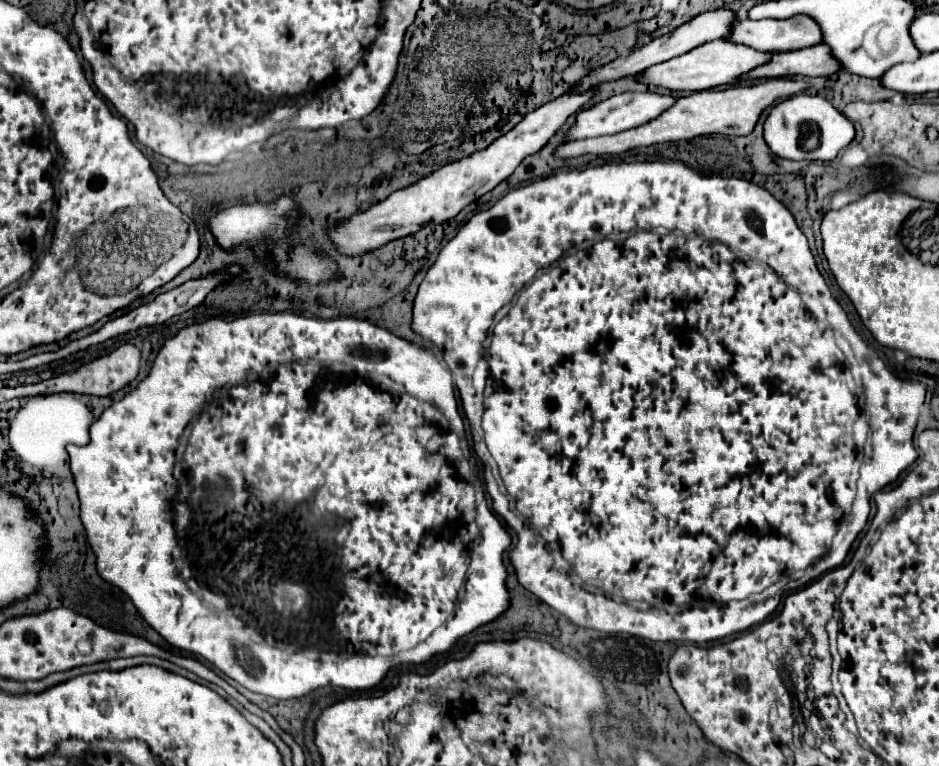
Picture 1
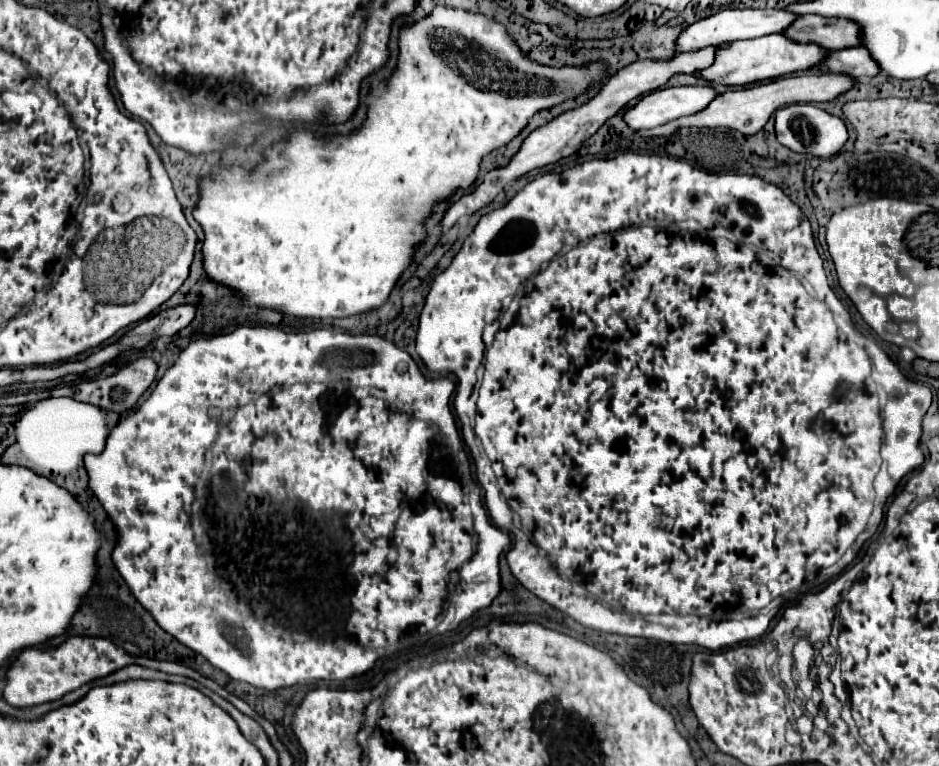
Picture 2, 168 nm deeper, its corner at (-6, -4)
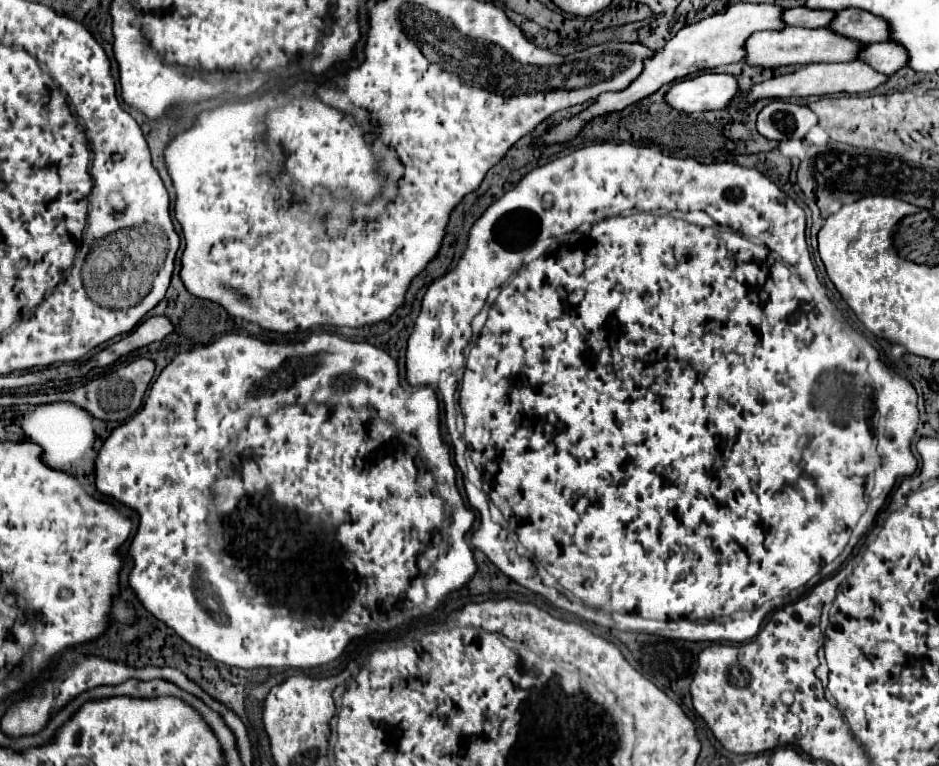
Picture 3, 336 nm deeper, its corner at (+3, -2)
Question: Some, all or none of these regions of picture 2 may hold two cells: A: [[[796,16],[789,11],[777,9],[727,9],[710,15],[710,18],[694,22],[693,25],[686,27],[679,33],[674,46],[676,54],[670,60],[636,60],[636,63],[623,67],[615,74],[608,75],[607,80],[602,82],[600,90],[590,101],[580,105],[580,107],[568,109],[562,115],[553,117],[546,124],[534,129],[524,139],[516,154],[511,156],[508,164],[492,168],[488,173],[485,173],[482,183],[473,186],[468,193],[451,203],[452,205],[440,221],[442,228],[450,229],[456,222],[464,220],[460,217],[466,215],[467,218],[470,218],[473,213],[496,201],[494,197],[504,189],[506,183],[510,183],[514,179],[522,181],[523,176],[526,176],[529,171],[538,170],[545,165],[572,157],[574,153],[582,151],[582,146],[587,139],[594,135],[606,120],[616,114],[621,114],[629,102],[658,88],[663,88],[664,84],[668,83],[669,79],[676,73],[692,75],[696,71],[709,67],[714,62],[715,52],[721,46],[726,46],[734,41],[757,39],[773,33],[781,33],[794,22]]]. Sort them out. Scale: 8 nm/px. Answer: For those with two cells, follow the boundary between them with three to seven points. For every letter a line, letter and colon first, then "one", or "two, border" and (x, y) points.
A: two, border (718, 48), (716, 46), (706, 46), (699, 50), (679, 51), (676, 54)

